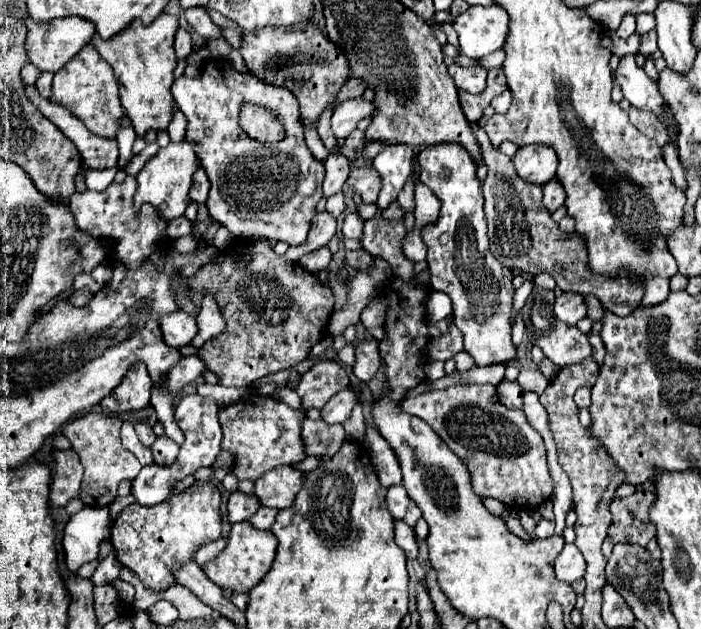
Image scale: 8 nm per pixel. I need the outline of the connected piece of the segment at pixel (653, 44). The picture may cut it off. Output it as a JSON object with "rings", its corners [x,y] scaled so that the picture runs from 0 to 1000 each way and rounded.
{"rings":[[[937,51],[934,52],[922,52],[917,56],[913,56],[914,59],[914,68],[912,75],[912,84],[927,87],[932,86],[939,79],[937,72]]]}

